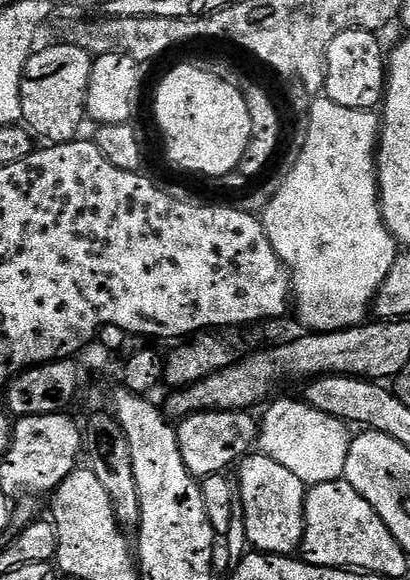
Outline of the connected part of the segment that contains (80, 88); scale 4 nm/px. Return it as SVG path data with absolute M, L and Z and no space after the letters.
M58 44L48 49L36 48L25 63L21 79L22 120L36 138L44 137L47 143L76 140L87 117L87 92L93 58L81 47Z

